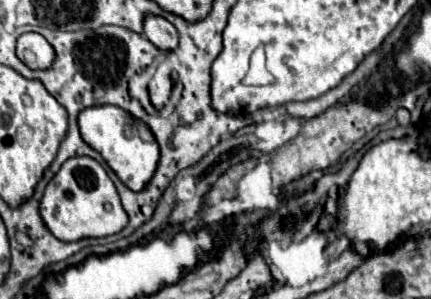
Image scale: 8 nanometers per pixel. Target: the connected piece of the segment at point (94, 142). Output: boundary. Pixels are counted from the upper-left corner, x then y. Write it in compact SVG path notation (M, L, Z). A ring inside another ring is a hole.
M104 104L104 106L88 106L88 108L80 110L78 126L80 126L80 134L82 134L84 142L102 154L106 164L116 172L116 176L130 190L140 192L150 182L150 178L154 176L156 164L158 164L158 158L160 158L160 148L158 148L156 138L150 132L150 128L144 122L136 120L134 116L130 116L126 110L122 110L118 106ZM126 124L132 124L132 128L134 128L132 138L126 138L122 132Z

